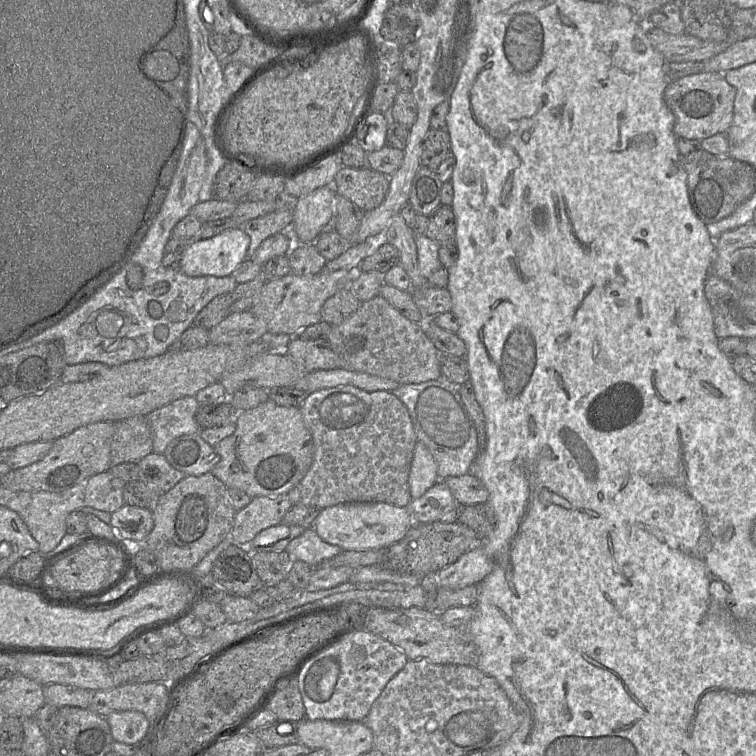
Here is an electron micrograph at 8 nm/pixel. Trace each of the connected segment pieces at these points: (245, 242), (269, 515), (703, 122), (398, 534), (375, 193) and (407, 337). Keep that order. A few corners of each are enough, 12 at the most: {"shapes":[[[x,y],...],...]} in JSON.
{"shapes":[[[239,227],[189,245],[190,277],[226,277],[247,258]],[[287,494],[252,498],[235,513],[233,544],[249,546],[281,523]],[[718,72],[668,82],[677,137],[726,133],[736,89]],[[352,502],[313,528],[343,551],[384,549],[412,526],[408,507]],[[343,166],[338,194],[367,212],[378,207],[390,177],[370,167]],[[381,295],[333,326],[342,368],[419,384],[441,355]]]}

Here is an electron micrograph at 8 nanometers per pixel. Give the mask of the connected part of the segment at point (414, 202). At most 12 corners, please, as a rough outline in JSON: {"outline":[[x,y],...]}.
{"outline":[[420,165],[409,204],[431,217],[441,204],[443,182]]}

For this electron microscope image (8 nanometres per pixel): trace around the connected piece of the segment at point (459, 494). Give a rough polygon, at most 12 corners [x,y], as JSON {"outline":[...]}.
{"outline":[[471,473],[441,480],[459,507],[486,503],[488,490]]}

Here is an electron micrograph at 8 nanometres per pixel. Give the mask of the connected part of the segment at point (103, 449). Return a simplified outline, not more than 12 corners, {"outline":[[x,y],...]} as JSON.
{"outline":[[115,423],[53,441],[1,486],[61,493],[111,468]]}

